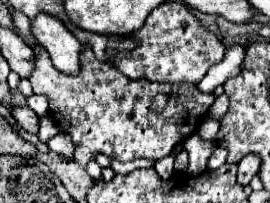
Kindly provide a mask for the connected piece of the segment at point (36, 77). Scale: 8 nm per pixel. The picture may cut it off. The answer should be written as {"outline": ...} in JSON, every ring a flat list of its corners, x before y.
{"outline":[[42,46,33,48,35,54,35,66,30,82,34,88,34,94,44,94,50,100,50,114,54,120,58,120,58,128,72,136,72,140,78,144,74,160,80,166,86,166,92,160,94,152,102,152,106,156,114,156,122,162,130,162,136,158,150,158,160,160,172,152,172,148,196,132,196,120,200,124,200,116,208,112,210,104,214,102,214,94,202,94,192,84,190,88,166,88,166,84,150,84,148,80,130,80,122,76,116,68,110,68,110,64,100,62,90,48,82,50,82,72,76,78,70,78,62,72,58,72,50,64,50,56]]}

